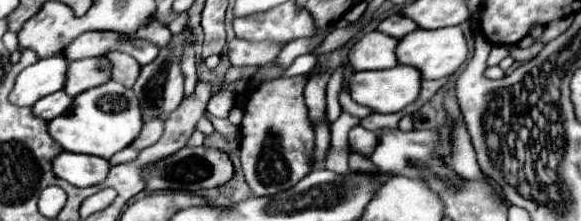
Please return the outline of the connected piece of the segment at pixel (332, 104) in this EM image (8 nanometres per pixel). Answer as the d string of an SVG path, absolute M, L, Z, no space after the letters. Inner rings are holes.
M337 67L337 69L333 69L331 79L327 83L327 111L329 111L327 117L331 121L335 121L339 117L339 113L341 113L339 93L341 93L343 87L345 87L345 83L343 83L343 67Z

